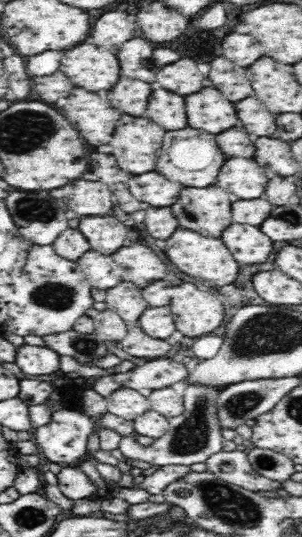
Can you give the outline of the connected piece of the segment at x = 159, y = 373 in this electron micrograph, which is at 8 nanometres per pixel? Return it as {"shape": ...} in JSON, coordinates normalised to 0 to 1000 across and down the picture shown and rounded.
{"shape":[[[513,667],[454,680],[421,695],[328,702],[308,721],[328,736],[354,739],[394,724],[440,724],[470,732],[533,726],[623,702],[619,683],[566,667]]]}

